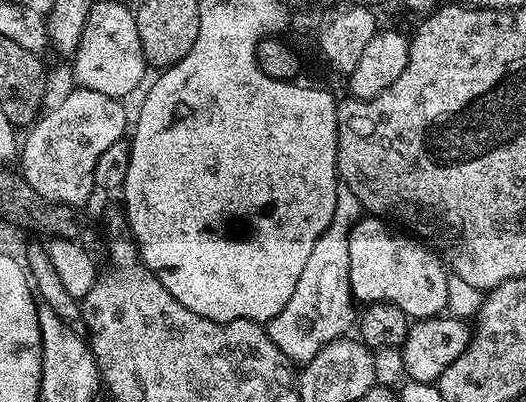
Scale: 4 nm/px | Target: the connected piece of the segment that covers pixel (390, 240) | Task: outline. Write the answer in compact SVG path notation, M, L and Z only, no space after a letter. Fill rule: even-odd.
M361 217L348 235L348 288L352 291L353 300L360 305L393 303L405 311L412 321L439 316L446 309L450 276L443 258L411 234L403 230L391 231L387 226L391 227L383 218Z

